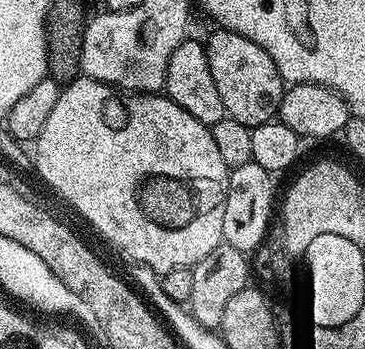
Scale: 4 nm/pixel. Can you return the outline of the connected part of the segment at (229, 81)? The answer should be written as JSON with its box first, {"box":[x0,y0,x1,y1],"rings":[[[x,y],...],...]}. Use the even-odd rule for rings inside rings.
{"box":[204,28,284,128],"rings":[[[214,28],[204,45],[208,68],[212,68],[212,80],[220,92],[220,100],[224,100],[227,115],[251,128],[271,121],[278,113],[284,93],[282,71],[276,68],[274,55],[265,46],[252,44],[252,40],[225,28]]]}

